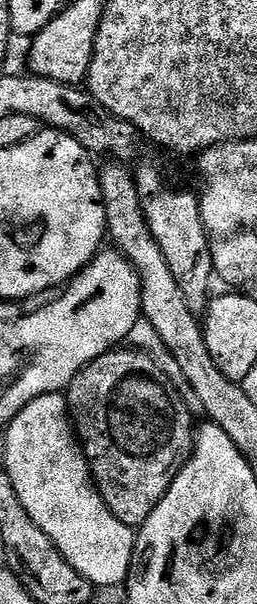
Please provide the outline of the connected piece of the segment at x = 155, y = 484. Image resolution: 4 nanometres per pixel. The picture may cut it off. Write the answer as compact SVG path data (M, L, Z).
M118 347L85 365L68 387L76 436L104 503L124 523L140 527L152 515L196 440L190 409L165 385L161 364L147 352Z

